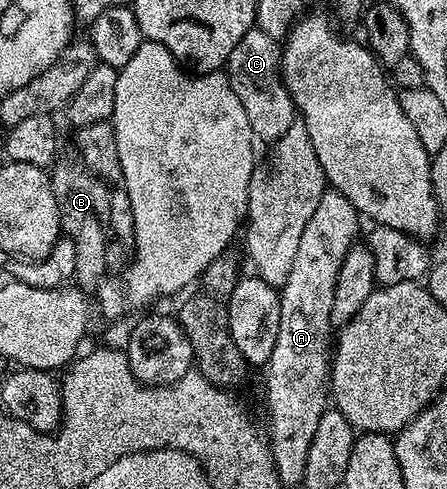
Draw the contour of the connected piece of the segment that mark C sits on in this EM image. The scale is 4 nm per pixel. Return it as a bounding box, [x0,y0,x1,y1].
[227,27,295,143]

